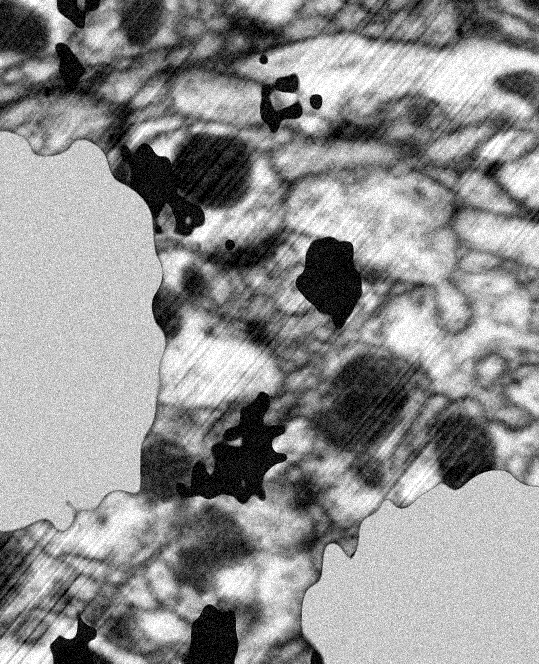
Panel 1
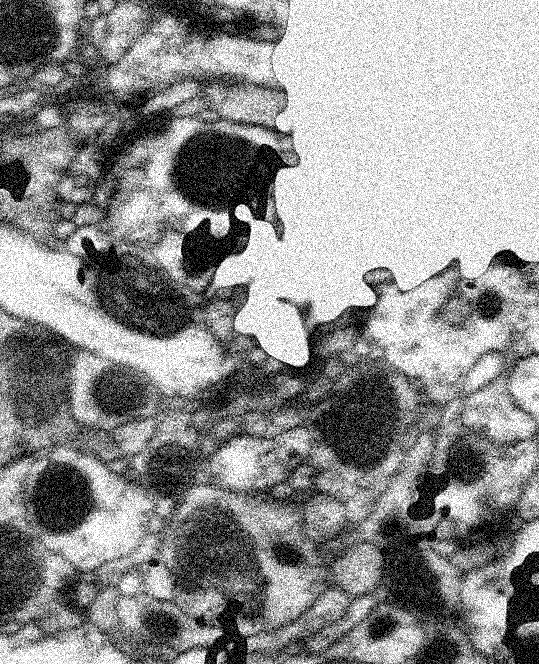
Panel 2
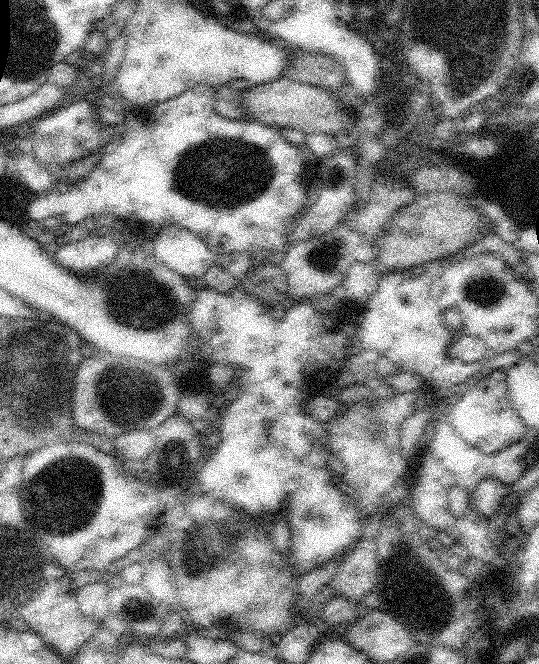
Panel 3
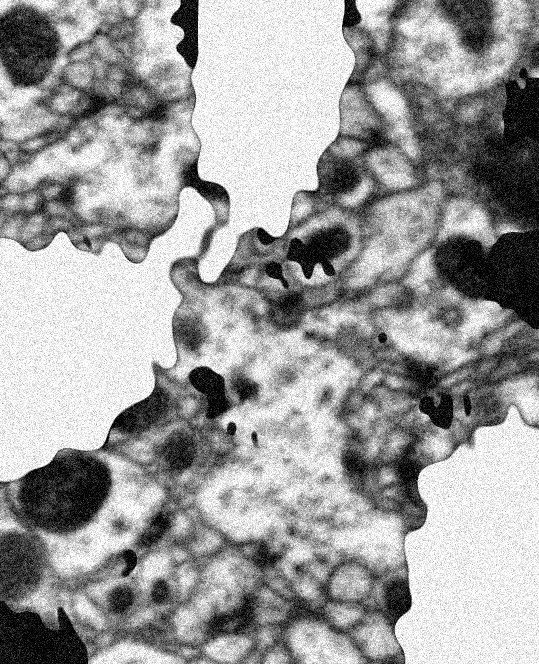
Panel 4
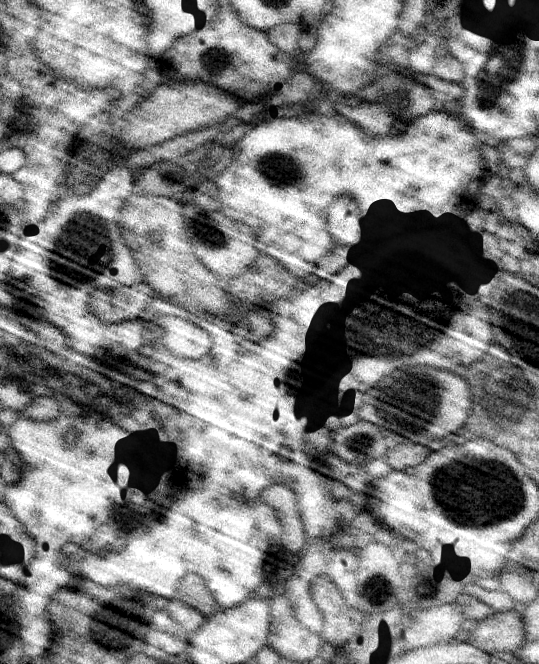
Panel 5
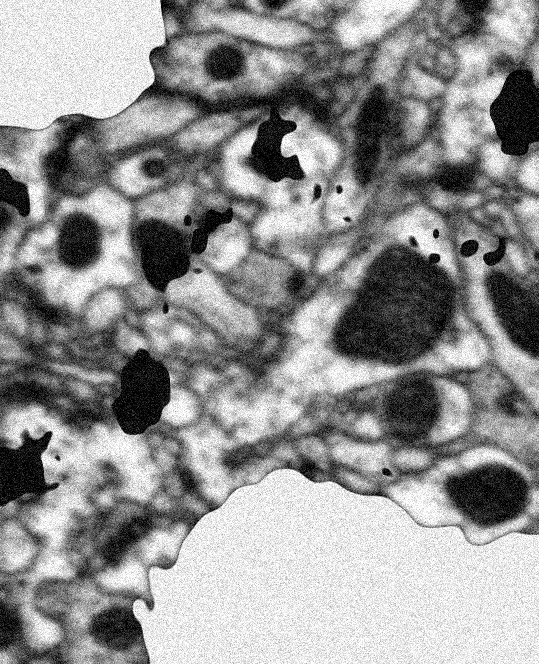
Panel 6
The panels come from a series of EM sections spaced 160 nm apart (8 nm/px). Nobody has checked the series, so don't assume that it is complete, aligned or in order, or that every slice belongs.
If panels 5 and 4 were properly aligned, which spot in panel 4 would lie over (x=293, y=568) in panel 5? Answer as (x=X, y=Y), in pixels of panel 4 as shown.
(x=245, y=568)

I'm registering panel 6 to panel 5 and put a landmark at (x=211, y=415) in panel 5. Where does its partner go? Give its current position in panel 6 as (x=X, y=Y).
(x=211, y=415)

